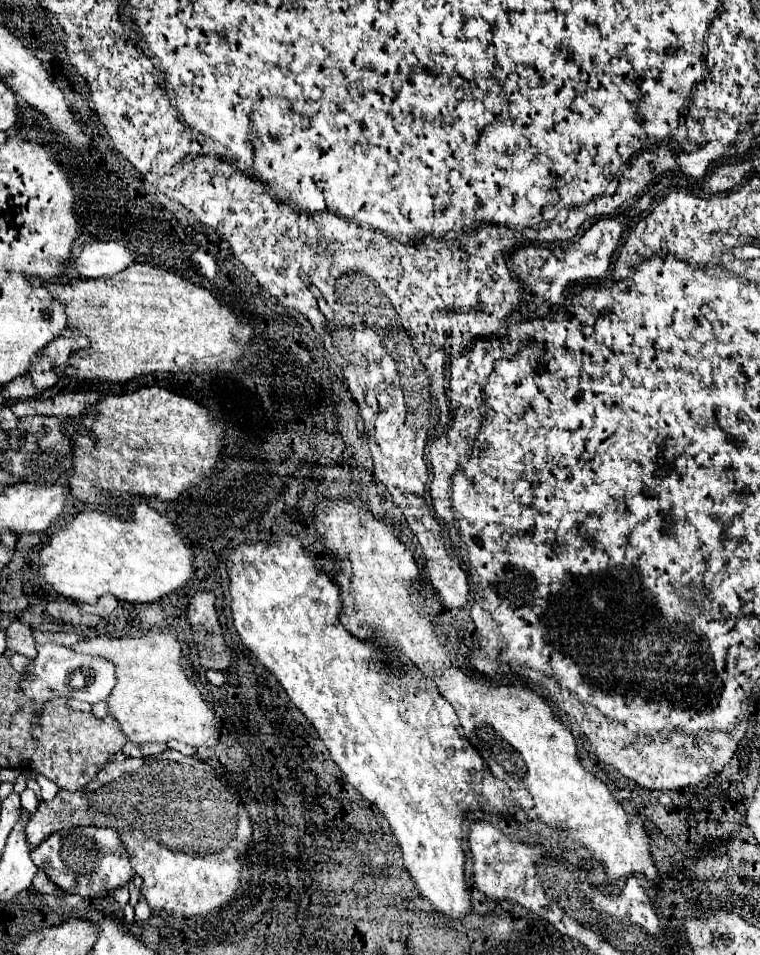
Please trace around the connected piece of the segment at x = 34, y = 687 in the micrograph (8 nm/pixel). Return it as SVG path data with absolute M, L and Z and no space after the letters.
M38 644L38 656L34 658L34 666L26 672L30 678L22 680L22 688L26 696L30 696L36 706L42 706L52 698L76 698L90 704L106 700L116 682L116 670L112 662L104 658L94 658L88 654L78 654L76 650L62 644Z

